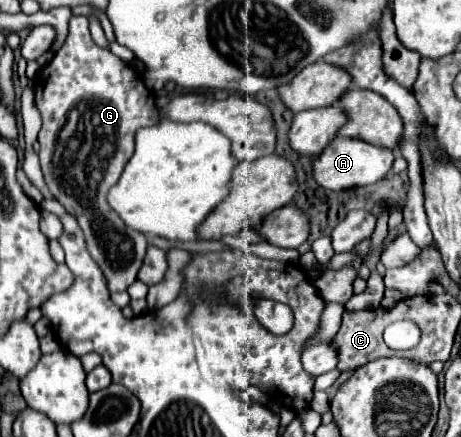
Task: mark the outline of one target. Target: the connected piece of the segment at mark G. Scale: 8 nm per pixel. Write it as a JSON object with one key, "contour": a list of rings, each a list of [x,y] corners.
{"contour":[[[73,16],[69,22],[69,36],[63,46],[55,52],[53,60],[41,68],[33,78],[35,82],[35,102],[43,116],[43,128],[39,132],[39,160],[49,192],[73,214],[85,234],[87,250],[93,260],[103,270],[109,290],[123,292],[137,280],[137,272],[143,264],[145,250],[149,246],[147,236],[127,228],[121,218],[107,204],[107,190],[119,180],[123,166],[129,162],[135,146],[135,132],[143,126],[153,126],[159,122],[159,112],[155,108],[155,94],[147,90],[141,74],[113,52],[99,48],[87,28],[87,16]]]}

